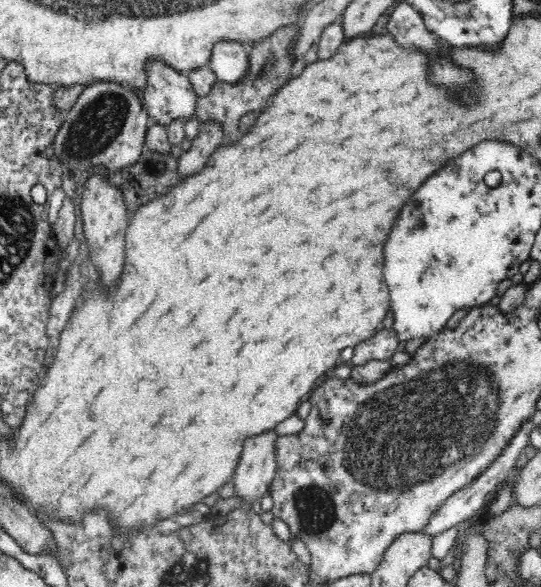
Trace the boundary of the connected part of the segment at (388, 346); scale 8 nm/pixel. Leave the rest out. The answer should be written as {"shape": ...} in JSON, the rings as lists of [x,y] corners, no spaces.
{"shape":[[[382,327],[367,340],[354,346],[352,363],[355,366],[361,366],[370,360],[387,360],[397,352],[399,339],[393,328],[385,330]]]}

